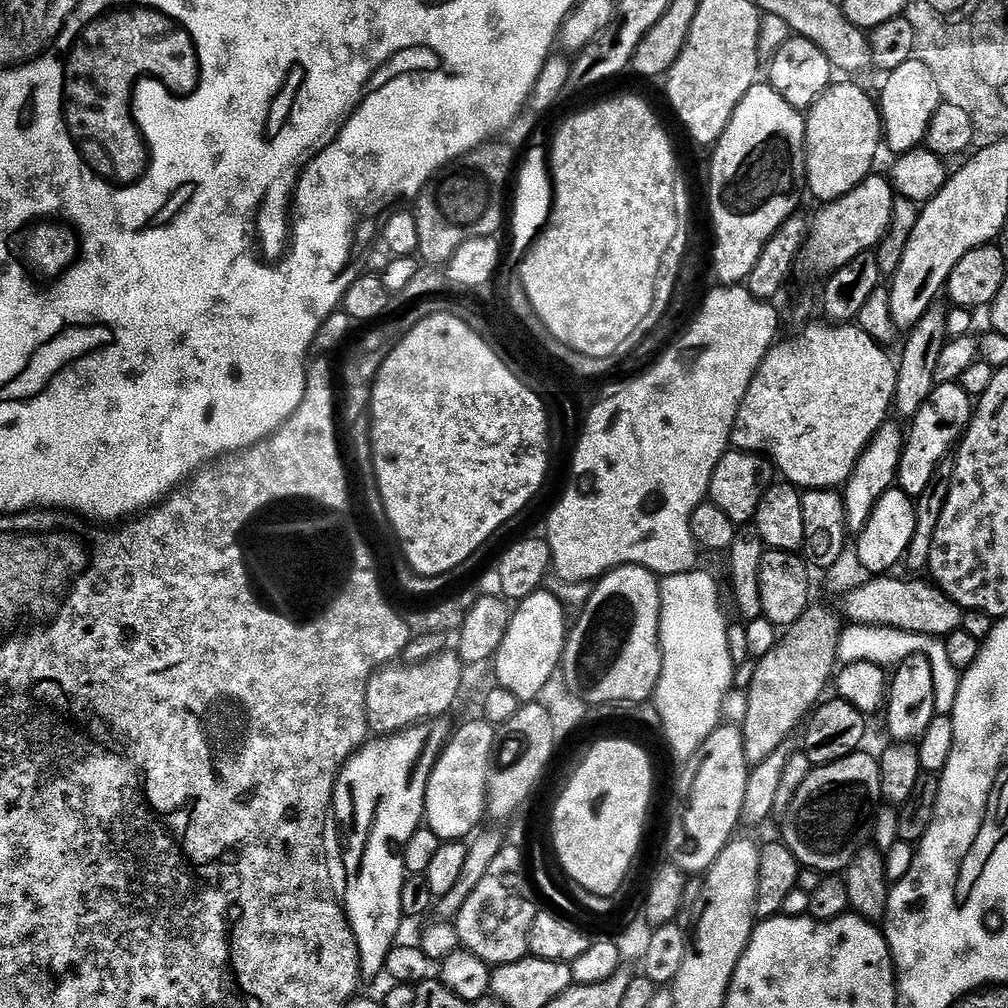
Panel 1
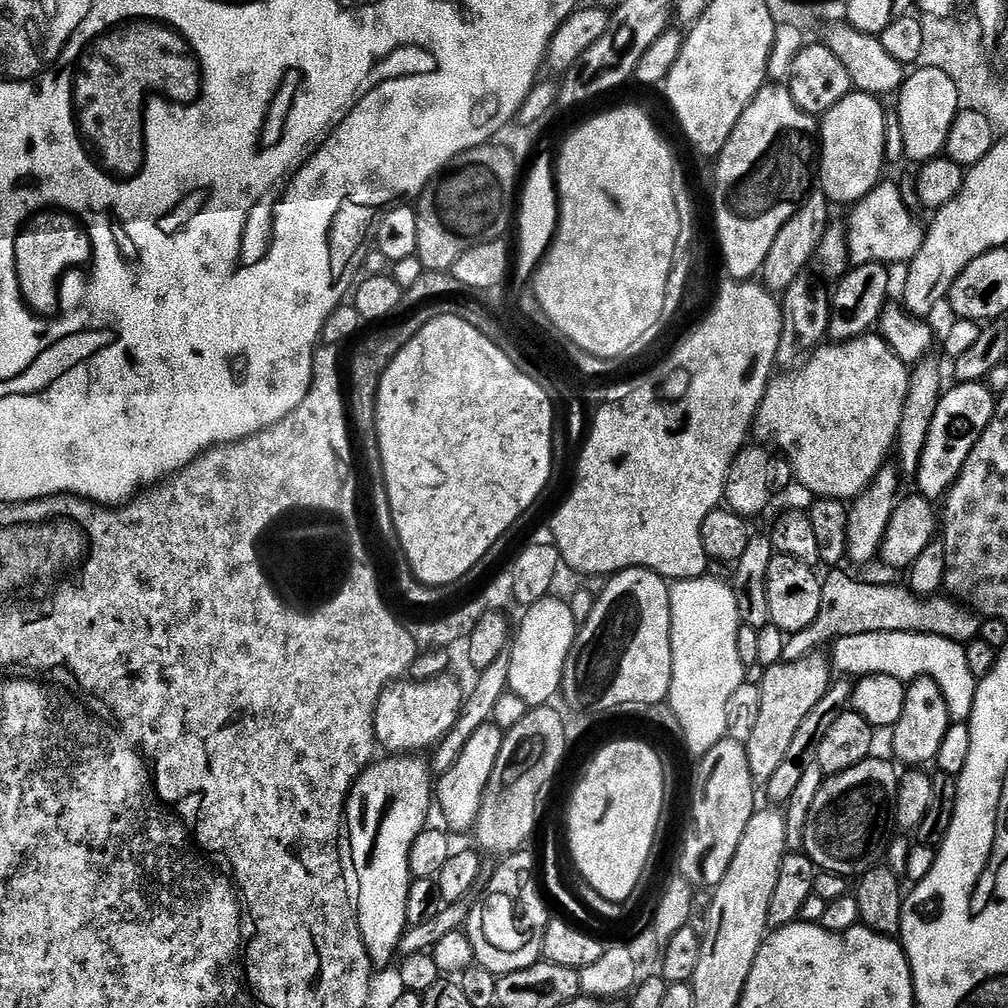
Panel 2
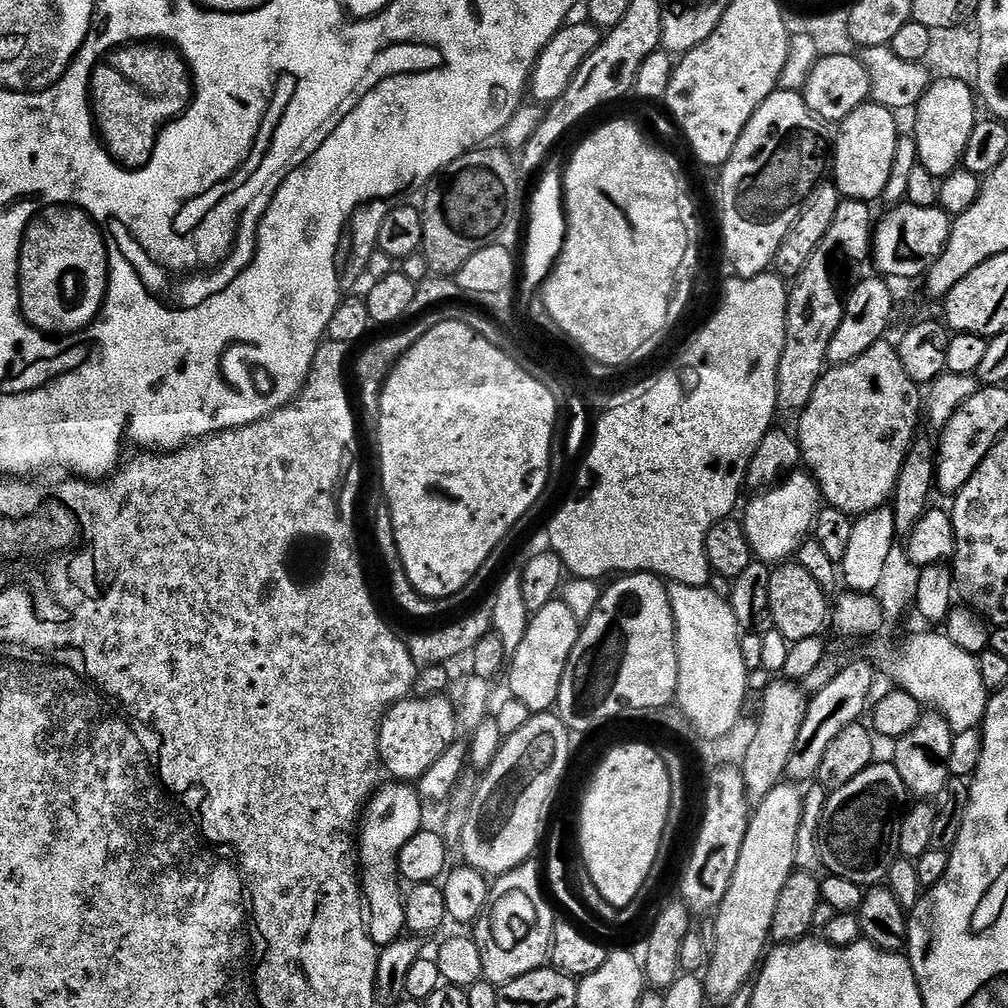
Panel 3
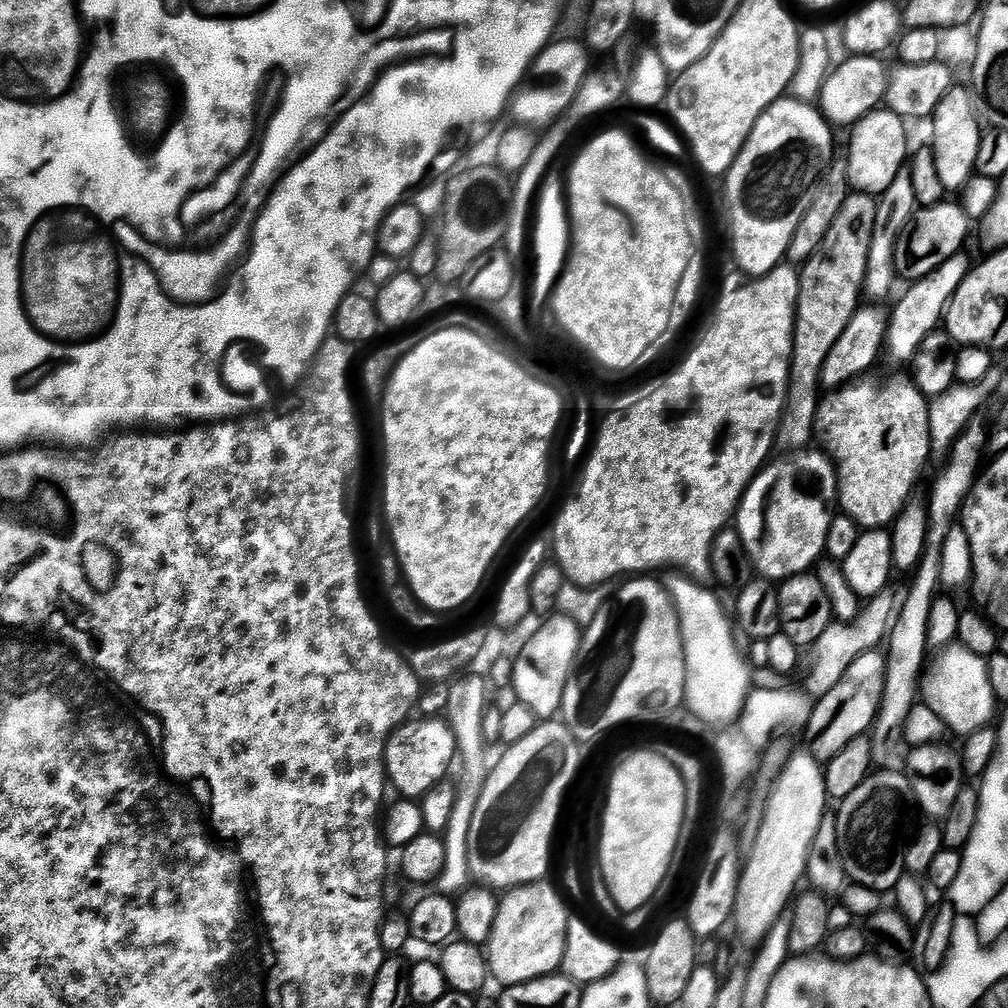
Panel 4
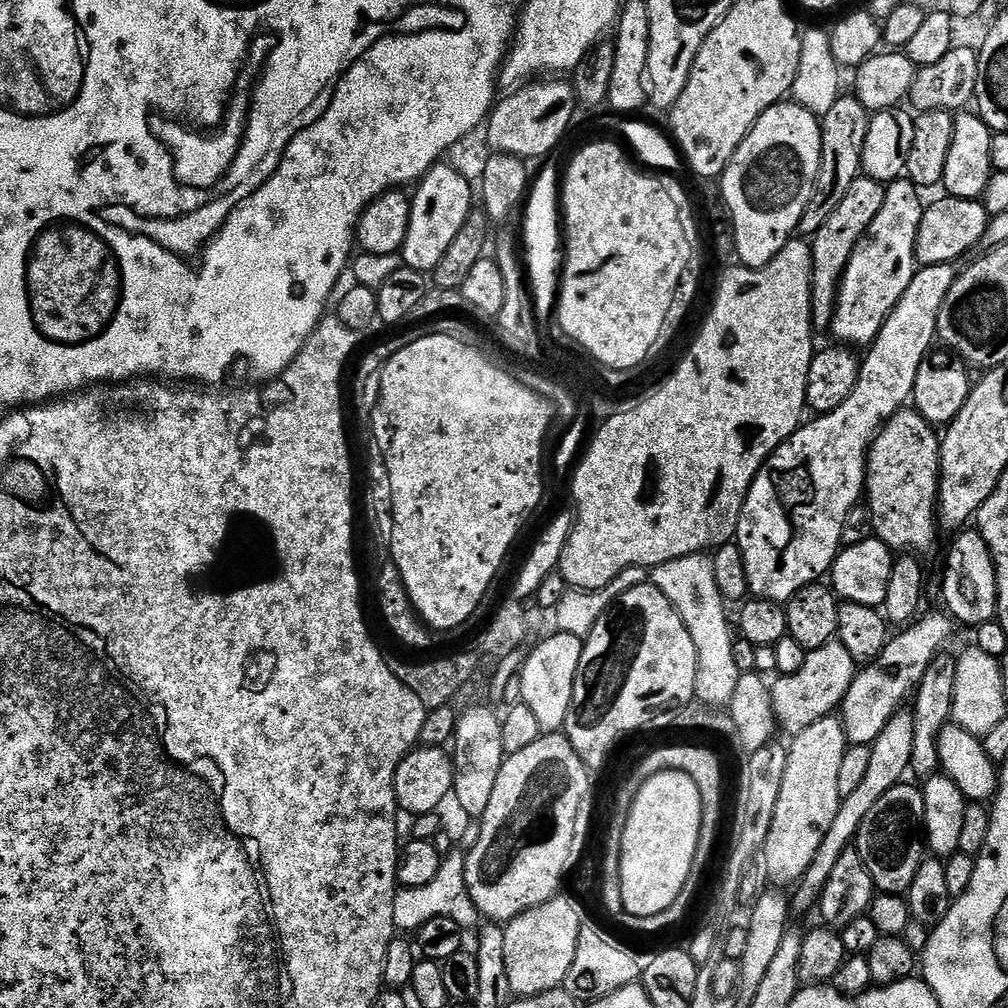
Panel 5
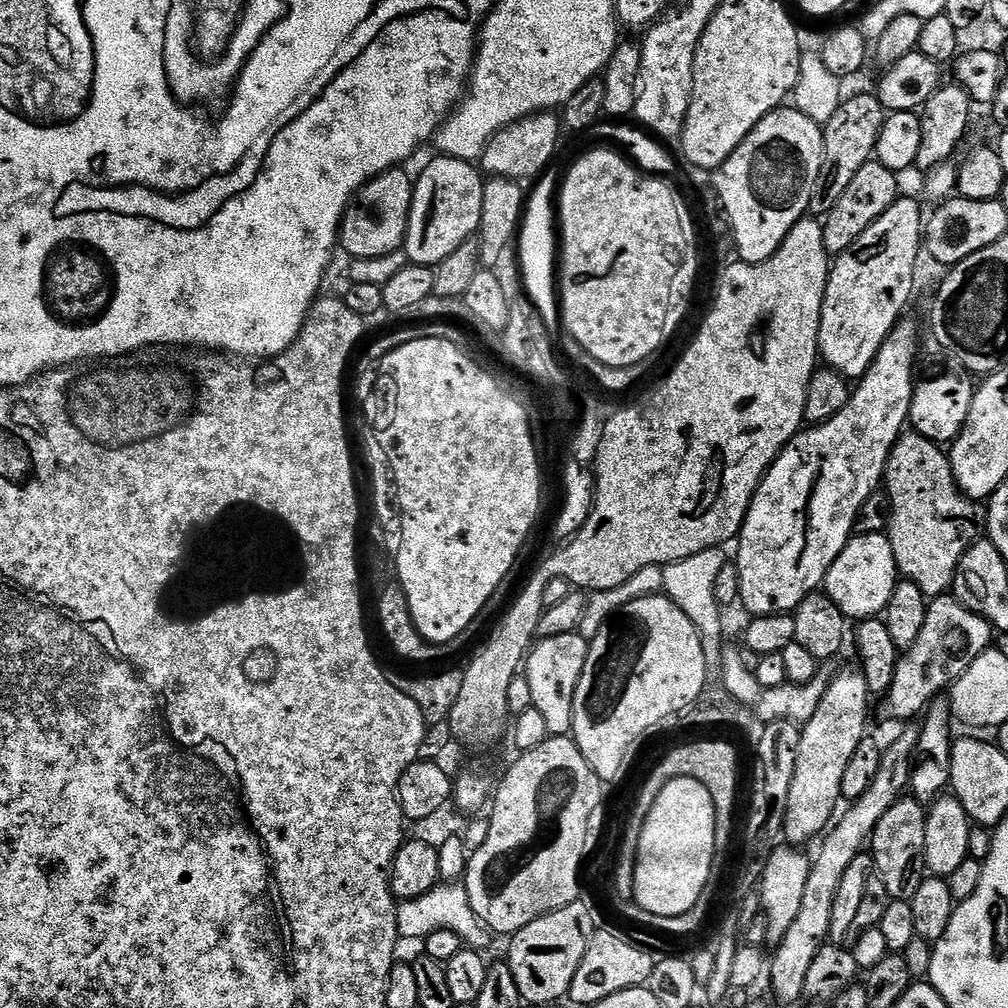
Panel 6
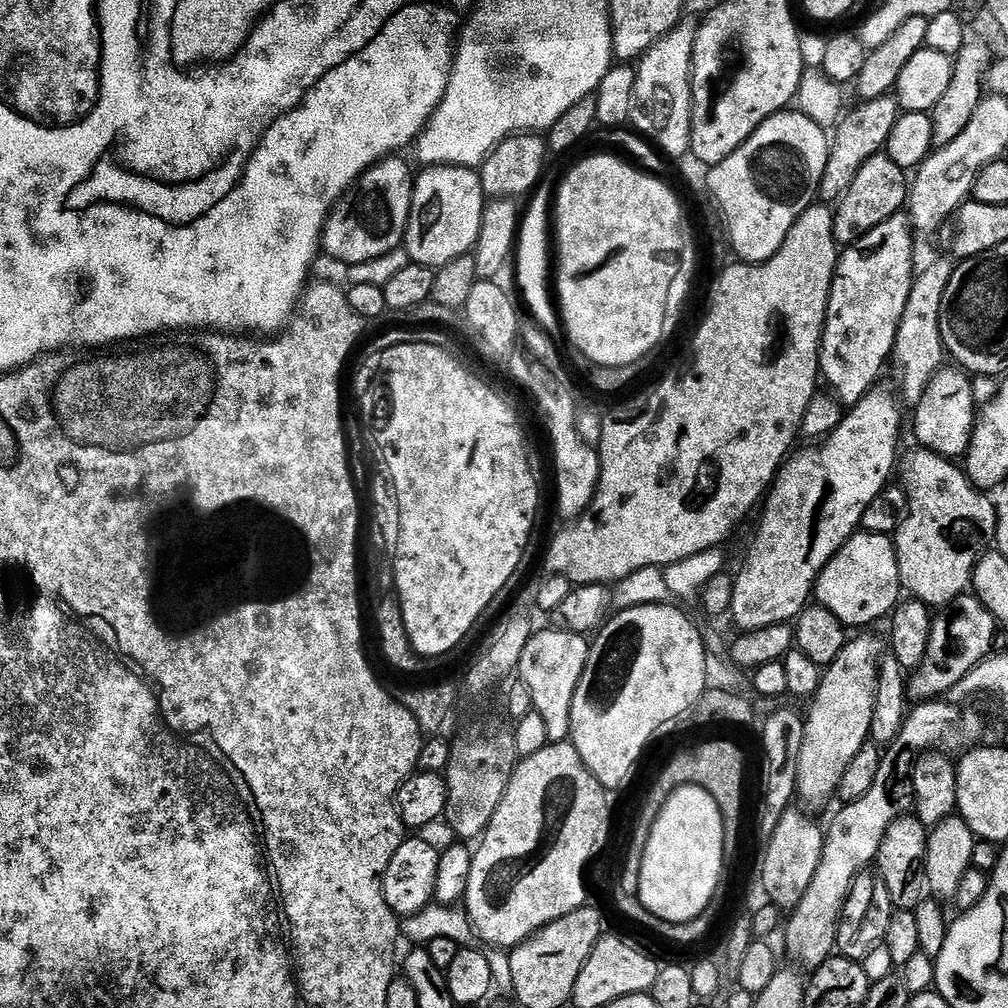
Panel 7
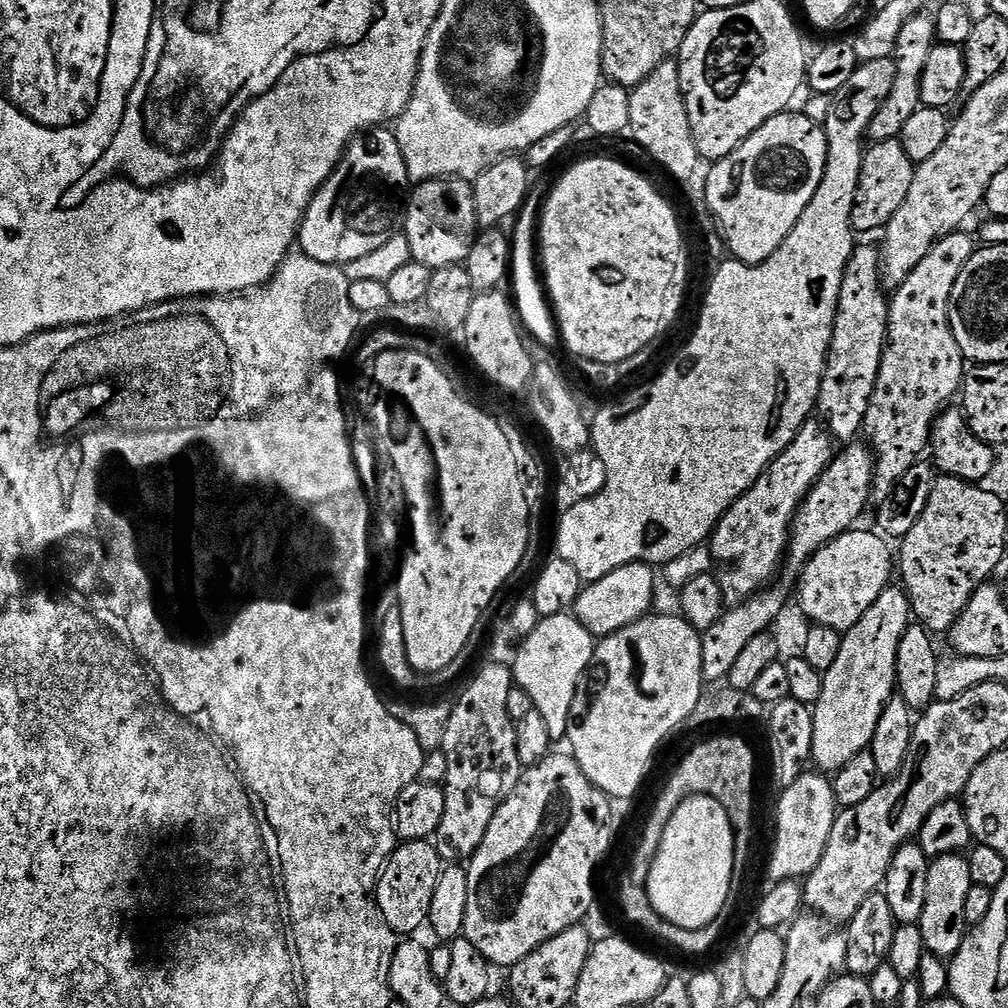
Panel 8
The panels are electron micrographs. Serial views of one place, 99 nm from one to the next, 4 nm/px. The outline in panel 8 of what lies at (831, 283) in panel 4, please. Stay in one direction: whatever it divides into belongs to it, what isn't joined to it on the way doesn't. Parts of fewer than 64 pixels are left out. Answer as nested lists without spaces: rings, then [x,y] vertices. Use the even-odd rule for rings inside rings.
[[[899,139],[878,140],[867,149],[852,211],[852,227],[857,233],[876,231],[879,233],[888,227],[894,214],[902,210],[902,202],[906,202],[906,194],[910,194],[916,169],[917,165],[912,163],[910,154],[906,154]]]

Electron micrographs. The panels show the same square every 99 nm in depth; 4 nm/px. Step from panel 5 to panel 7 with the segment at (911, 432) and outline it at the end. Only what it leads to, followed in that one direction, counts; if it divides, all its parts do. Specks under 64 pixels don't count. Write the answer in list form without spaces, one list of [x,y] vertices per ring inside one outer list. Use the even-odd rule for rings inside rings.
[[[915,450],[904,464],[902,487],[908,498],[908,517],[894,534],[896,561],[903,591],[911,599],[920,600],[929,609],[940,610],[969,591],[972,571],[993,547],[996,539],[996,505],[987,491],[976,488],[959,463],[936,452]]]

